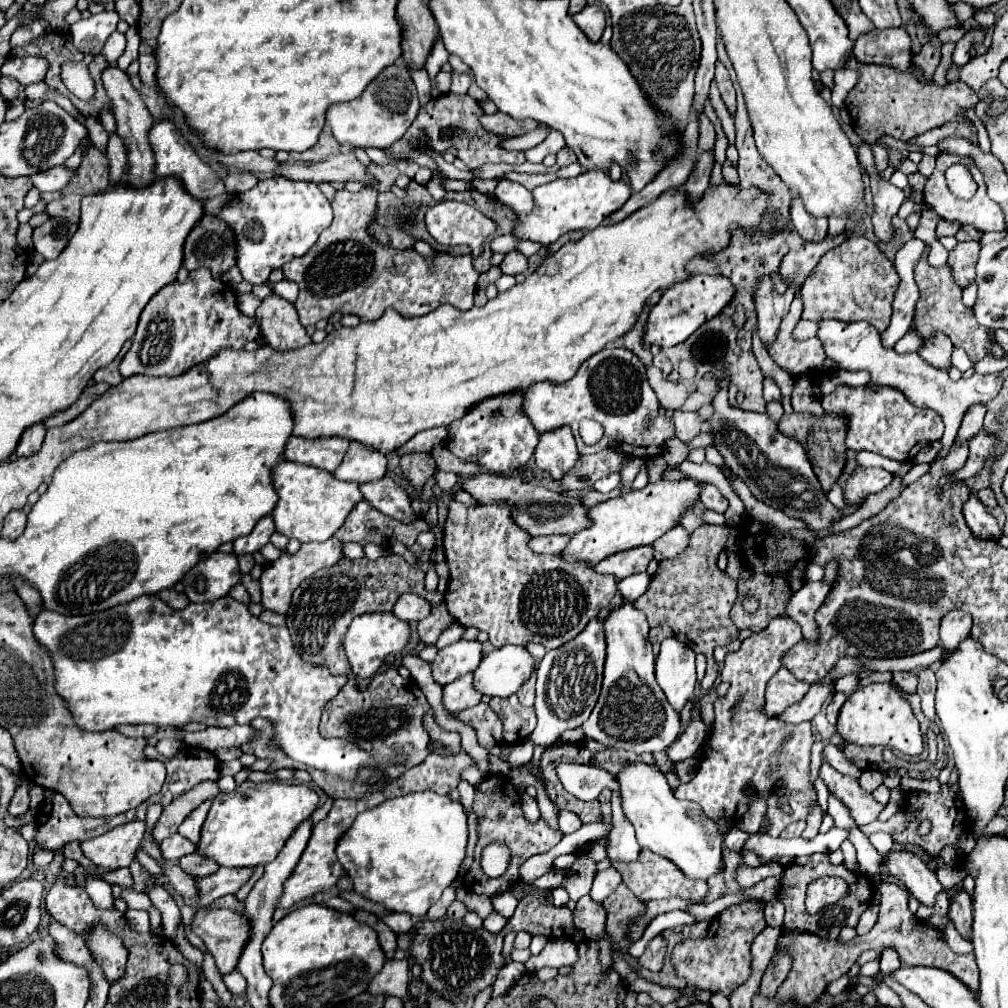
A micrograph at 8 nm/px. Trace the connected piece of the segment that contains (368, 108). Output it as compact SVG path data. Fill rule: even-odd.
M399 58L395 64L387 66L367 88L365 92L349 102L331 104L327 110L327 124L331 126L331 134L339 144L349 144L353 148L389 148L395 144L407 128L413 124L419 112L419 100L415 84Z

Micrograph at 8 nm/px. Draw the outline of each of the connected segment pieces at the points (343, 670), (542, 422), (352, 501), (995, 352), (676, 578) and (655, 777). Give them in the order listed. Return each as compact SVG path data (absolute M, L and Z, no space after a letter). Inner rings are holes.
M397 554L381 556L377 560L369 560L365 556L359 560L341 558L335 566L319 570L311 578L303 580L293 592L293 602L287 612L287 628L293 644L299 648L305 662L325 664L333 674L351 674L351 666L341 644L351 620L365 612L391 612L395 600L405 592L427 598L429 592L425 590L423 580L423 568L419 564L407 564L405 558Z
M605 348L593 354L579 366L577 374L563 384L533 384L523 392L523 412L527 412L527 418L539 434L569 426L575 434L581 456L619 446L619 450L627 456L653 458L659 456L665 442L675 436L673 420L659 416L659 402L647 382L645 366L625 348ZM645 416L653 416L651 428L645 428ZM583 418L591 418L603 426L603 438L593 446L583 444L579 436L577 428Z
M279 462L271 468L273 486L279 494L279 502L271 512L275 530L287 538L297 538L299 542L323 542L329 540L341 526L351 508L361 502L361 492L357 482L341 482L333 478L331 472L303 466L295 462Z
M921 258L915 264L915 282L921 290L921 298L917 302L915 308L915 316L913 316L913 328L919 332L919 336L923 338L931 338L933 332L943 332L951 338L951 342L959 348L963 348L967 352L967 356L971 358L971 362L979 362L983 356L991 354L995 358L1003 358L1003 348L999 346L997 340L993 340L989 336L989 330L983 328L977 320L973 310L965 308L961 302L961 288L953 282L949 268L941 266L941 268L933 268L925 262L925 258Z
M699 526L693 532L693 542L689 542L679 556L659 562L647 592L633 602L647 616L651 628L657 624L669 624L677 640L687 644L693 652L705 654L707 672L701 680L701 692L697 698L693 698L693 704L711 692L719 676L713 650L739 636L739 628L729 616L731 606L737 600L737 582L717 568L719 552L727 550L729 530L729 526Z
M627 764L617 774L617 782L623 798L623 814L633 824L637 832L637 842L643 848L649 848L655 854L669 858L689 878L707 880L709 876L717 874L723 856L723 838L719 836L715 822L705 816L699 804L677 800L671 786L667 784L665 774L659 770L657 764Z

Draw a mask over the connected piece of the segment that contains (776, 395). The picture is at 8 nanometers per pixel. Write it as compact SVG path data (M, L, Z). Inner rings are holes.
M765 376L765 382L763 382L763 397L766 401L766 403L769 403L771 401L782 401L782 395L779 387L776 385L776 387L773 386L773 380L771 378L767 378Z

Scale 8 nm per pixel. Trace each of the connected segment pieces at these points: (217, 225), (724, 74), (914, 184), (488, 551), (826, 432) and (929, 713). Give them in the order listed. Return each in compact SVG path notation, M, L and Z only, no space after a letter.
M203 216L191 230L183 248L183 266L195 270L205 266L221 278L231 266L235 266L235 238L233 232L215 216Z
M717 62L717 66L715 66L715 80L717 80L721 98L723 98L725 106L727 106L727 110L729 110L729 114L735 116L735 88L733 88L733 82L729 78L727 68L721 62Z
M919 172L907 176L909 186L913 188L913 202L923 204L923 188L925 188L926 178Z
M449 504L443 530L443 548L451 574L445 592L445 606L453 616L453 622L463 628L487 632L493 646L527 646L527 642L535 642L545 648L557 648L573 640L601 608L611 604L617 594L617 580L613 576L601 576L587 564L571 564L555 554L535 554L527 546L529 540L529 534L515 526L511 510L503 504Z
M791 412L781 416L779 430L785 432L787 436L795 436L803 444L809 456L809 462L821 482L821 488L827 494L831 486L837 482L837 478L843 474L843 468L847 462L847 446L845 446L847 416L835 416L835 412L823 412L821 416L815 416L809 412Z
M925 668L919 672L919 688L917 694L921 696L921 708L923 714L929 720L935 720L935 672L931 668Z

